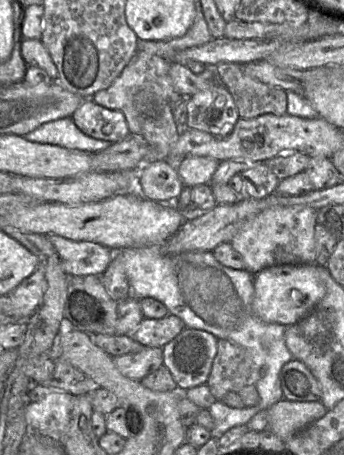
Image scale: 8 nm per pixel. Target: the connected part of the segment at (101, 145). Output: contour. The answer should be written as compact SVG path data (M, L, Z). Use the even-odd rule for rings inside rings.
M71 117L44 123L26 134L25 139L36 143L59 145L68 149L93 152L110 147L110 141L99 140L83 133Z

